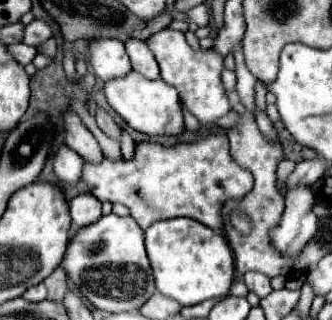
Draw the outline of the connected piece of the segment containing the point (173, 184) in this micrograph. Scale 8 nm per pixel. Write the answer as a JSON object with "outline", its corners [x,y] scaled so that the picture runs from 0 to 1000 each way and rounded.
{"outline":[[[627,422],[590,447],[536,447],[524,459],[416,447],[392,503],[313,497],[301,516],[259,509],[253,572],[301,628],[380,641],[392,678],[404,678],[428,716],[446,716],[488,684],[572,678],[645,722],[669,722],[669,634],[741,609],[765,578],[765,559],[693,497],[681,422]]]}

